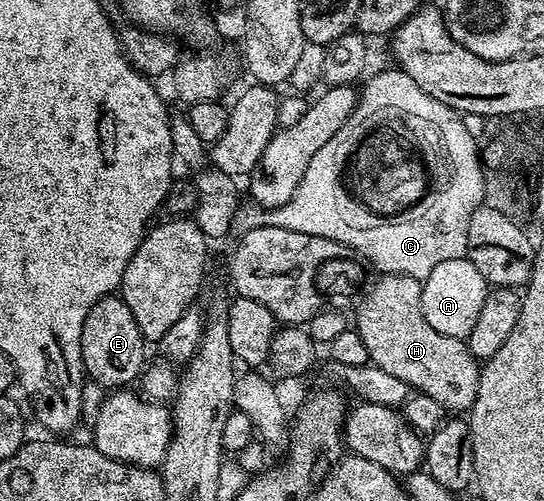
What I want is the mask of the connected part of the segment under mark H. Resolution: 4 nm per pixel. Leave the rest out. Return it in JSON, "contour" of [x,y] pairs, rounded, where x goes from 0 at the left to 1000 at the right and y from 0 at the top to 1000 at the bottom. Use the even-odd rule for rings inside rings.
{"contour":[[[706,547],[691,557],[682,581],[675,589],[665,589],[669,595],[660,611],[660,629],[649,635],[651,657],[660,661],[664,679],[671,679],[676,717],[708,743],[743,758],[761,780],[794,790],[803,806],[811,806],[816,820],[829,826],[860,824],[875,802],[884,731],[879,717],[869,713],[857,681],[811,667],[781,639],[776,611],[778,563],[772,557],[743,547]]]}

